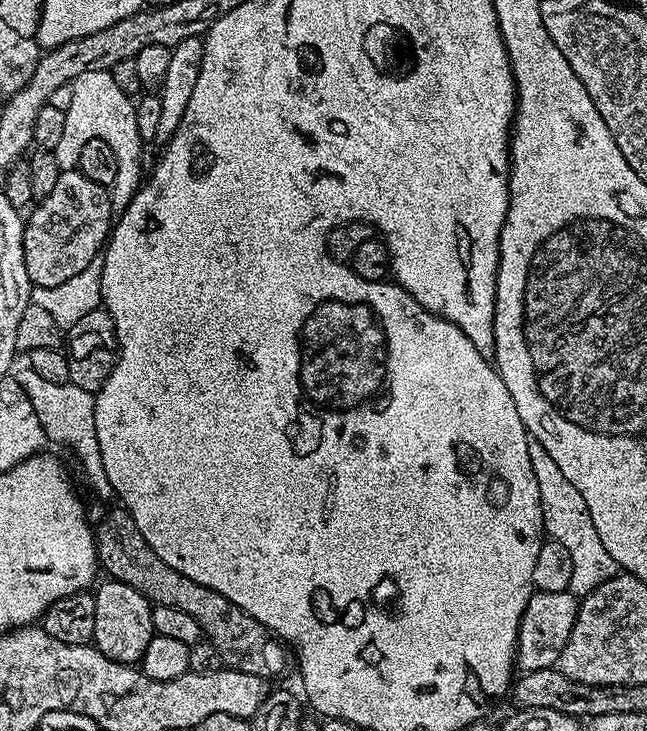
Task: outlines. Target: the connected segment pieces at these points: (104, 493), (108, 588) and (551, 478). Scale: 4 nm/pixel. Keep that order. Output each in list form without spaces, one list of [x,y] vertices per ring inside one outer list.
[[[30,367],[19,368],[15,369],[14,381],[29,398],[47,439],[52,444],[53,442],[66,444],[76,454],[89,484],[96,490],[98,499],[115,501],[116,491],[114,486],[110,486],[110,478],[106,478],[106,466],[102,466],[102,450],[98,450],[98,434],[94,426],[95,395],[70,382],[66,384],[49,382],[47,378],[34,374],[34,370]]]
[[[111,578],[105,584],[97,583],[94,588],[94,634],[91,643],[106,658],[119,664],[139,665],[146,654],[146,646],[150,646],[154,635],[152,630],[153,605],[134,586],[126,586],[126,582],[118,582]]]
[[[529,439],[528,449],[530,466],[534,466],[534,478],[538,481],[545,533],[551,539],[562,542],[566,550],[570,550],[570,566],[574,566],[574,571],[570,574],[568,591],[579,593],[580,584],[597,588],[602,582],[610,582],[610,578],[618,575],[618,569],[602,538],[598,538],[598,530],[590,518],[590,510],[586,510],[586,498],[582,498],[582,494],[578,494],[577,488],[570,483],[570,478],[564,477],[562,470],[558,470],[554,458],[546,454],[546,446],[542,446],[542,442]]]

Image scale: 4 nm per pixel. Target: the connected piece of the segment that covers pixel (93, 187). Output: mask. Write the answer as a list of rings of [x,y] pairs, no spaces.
[[[79,170],[61,171],[54,190],[42,197],[24,221],[24,257],[33,285],[58,286],[82,272],[101,255],[113,223],[109,189]]]

